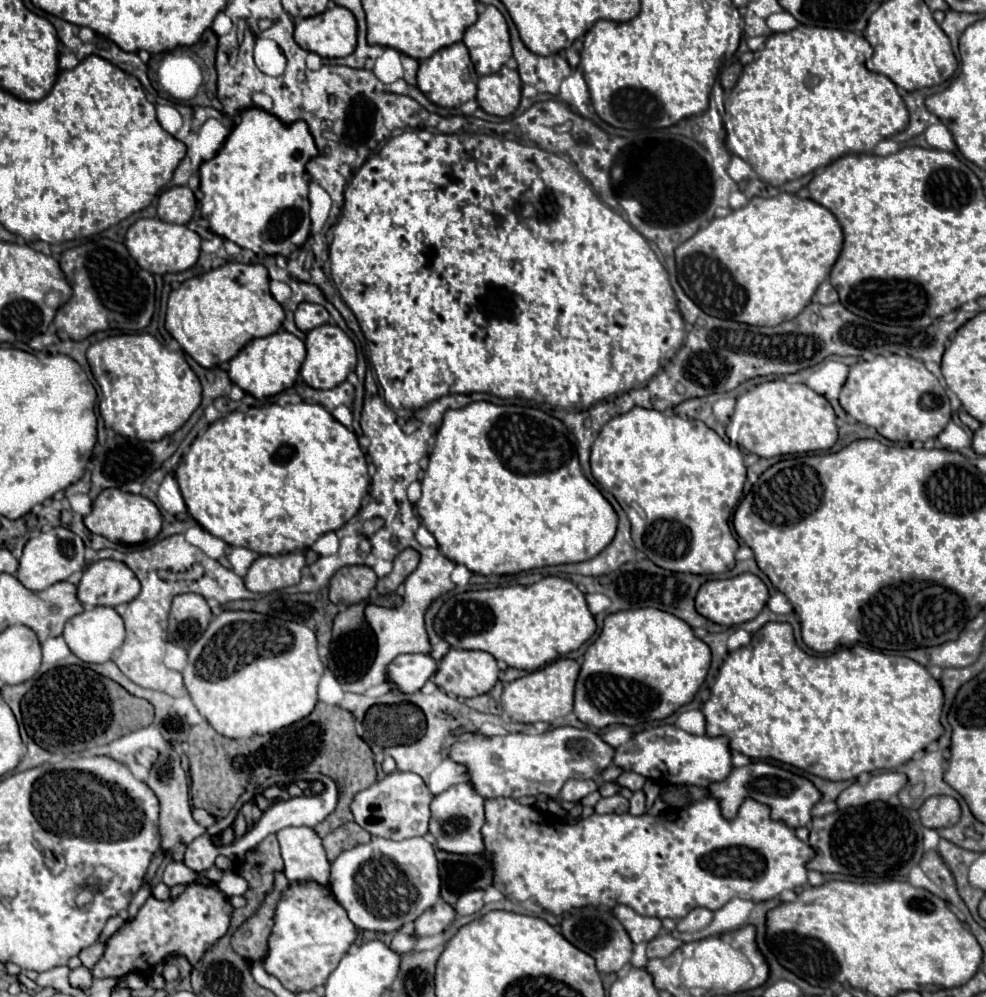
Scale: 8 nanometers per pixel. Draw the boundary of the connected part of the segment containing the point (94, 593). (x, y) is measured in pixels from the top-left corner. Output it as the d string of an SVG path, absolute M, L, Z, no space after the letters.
M96 560L82 572L78 600L84 606L118 606L138 596L140 582L118 560Z

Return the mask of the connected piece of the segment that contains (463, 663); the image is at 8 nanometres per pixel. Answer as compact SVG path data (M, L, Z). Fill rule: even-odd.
M450 648L430 680L448 694L474 698L492 690L498 678L500 670L488 652Z

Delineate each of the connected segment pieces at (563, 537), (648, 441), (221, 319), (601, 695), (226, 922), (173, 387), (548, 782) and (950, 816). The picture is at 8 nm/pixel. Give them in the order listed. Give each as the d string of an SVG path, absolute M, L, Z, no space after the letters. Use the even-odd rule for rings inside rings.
M472 402L460 410L448 410L420 484L422 496L416 502L416 512L422 524L432 532L444 556L476 574L502 576L590 560L616 534L618 516L600 490L582 474L564 424L538 408Z
M632 408L612 418L598 434L590 454L592 476L624 508L632 524L634 546L656 566L672 572L722 574L734 568L738 542L730 532L730 516L742 496L746 480L744 454L738 446L726 444L700 420L682 420L676 414Z
M228 262L206 272L204 278L182 282L180 288L170 292L166 310L166 330L204 368L232 360L250 340L274 334L282 320L284 310L272 300L268 288L268 270L262 264L242 262Z
M658 608L614 612L606 616L600 636L584 654L574 694L574 714L596 728L662 720L694 698L708 668L710 648L694 636L684 620Z
M192 882L186 886L186 890L176 896L176 900L168 898L168 900L158 900L154 896L150 896L138 910L138 914L134 916L134 920L124 922L108 940L106 940L106 950L104 956L98 960L98 964L92 968L92 976L94 978L122 978L126 974L140 974L146 980L150 978L150 972L156 964L164 962L166 958L174 956L180 958L184 956L190 966L200 962L200 956L204 956L204 952L208 952L208 948L212 948L212 944L216 944L216 940L220 940L220 936L226 936L228 928L230 928L230 916L234 912L234 906L230 904L230 896L224 894L216 882L212 884L198 884Z
M152 334L108 336L86 352L102 388L100 416L114 432L134 440L160 440L174 434L200 406L200 380L180 352L168 352Z
M562 726L544 734L504 734L486 738L482 734L470 736L466 742L452 742L448 758L466 766L468 782L474 792L484 798L514 798L548 796L558 798L560 788L570 778L594 778L596 772L612 764L614 748L600 740L592 730L578 730Z
M932 796L920 808L920 820L926 828L948 828L960 820L960 806L950 796Z

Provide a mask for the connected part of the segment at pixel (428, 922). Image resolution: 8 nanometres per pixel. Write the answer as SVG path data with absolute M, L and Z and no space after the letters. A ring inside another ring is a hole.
M444 900L436 902L432 908L424 910L422 916L418 916L414 920L414 936L418 938L426 938L426 936L436 936L440 932L444 932L444 928L454 920L456 912L450 904L446 904Z

